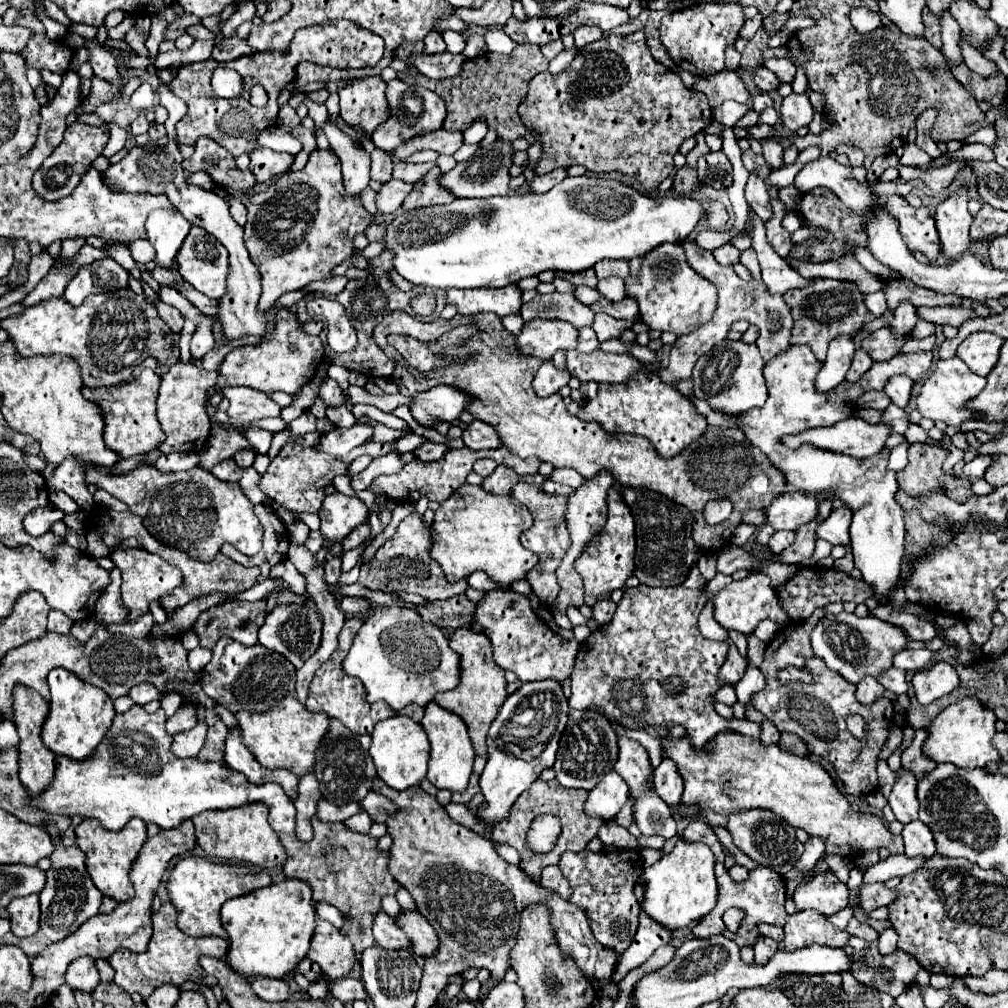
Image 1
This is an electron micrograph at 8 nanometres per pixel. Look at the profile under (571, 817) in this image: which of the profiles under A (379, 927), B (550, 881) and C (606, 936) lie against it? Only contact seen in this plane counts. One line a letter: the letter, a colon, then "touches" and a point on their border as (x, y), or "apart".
A: apart
B: touches (544, 868)
C: touches (570, 850)

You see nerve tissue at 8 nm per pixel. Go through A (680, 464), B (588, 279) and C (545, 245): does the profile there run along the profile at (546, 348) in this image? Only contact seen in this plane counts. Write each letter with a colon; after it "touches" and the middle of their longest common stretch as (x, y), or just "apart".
A: touches (523, 353)
B: apart
C: apart

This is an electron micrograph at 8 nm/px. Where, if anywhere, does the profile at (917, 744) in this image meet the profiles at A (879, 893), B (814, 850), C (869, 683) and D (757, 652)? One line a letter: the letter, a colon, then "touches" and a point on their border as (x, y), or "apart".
A: apart
B: apart
C: apart
D: apart

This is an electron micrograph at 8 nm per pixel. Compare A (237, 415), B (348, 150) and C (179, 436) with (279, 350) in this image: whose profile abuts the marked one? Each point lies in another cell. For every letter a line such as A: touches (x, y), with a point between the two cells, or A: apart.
A: touches (246, 386)
B: apart
C: touches (216, 380)

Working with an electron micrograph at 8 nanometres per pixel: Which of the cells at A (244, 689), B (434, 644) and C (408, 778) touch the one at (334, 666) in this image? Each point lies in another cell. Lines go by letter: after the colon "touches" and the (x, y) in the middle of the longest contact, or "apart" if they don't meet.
A: touches (316, 711)
B: touches (363, 683)
C: touches (392, 716)

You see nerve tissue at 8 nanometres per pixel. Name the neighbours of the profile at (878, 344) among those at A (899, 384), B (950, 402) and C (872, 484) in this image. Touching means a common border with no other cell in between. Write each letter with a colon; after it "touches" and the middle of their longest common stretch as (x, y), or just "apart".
A: apart
B: apart
C: touches (887, 360)

